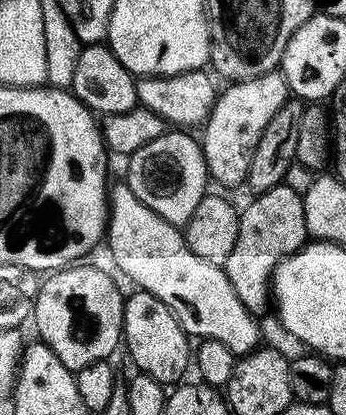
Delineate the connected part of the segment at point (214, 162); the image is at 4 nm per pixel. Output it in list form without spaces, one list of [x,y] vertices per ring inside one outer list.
[[[280,70],[268,71],[254,79],[239,79],[228,84],[229,87],[220,92],[211,109],[209,118],[203,124],[205,136],[200,136],[201,151],[205,154],[205,164],[209,170],[212,182],[222,183],[225,187],[233,187],[236,183],[239,185],[245,183],[245,178],[251,165],[251,157],[255,153],[255,145],[259,145],[259,137],[267,129],[271,117],[283,107],[285,103],[290,102],[291,92],[289,86],[285,84],[284,77],[281,76]]]

